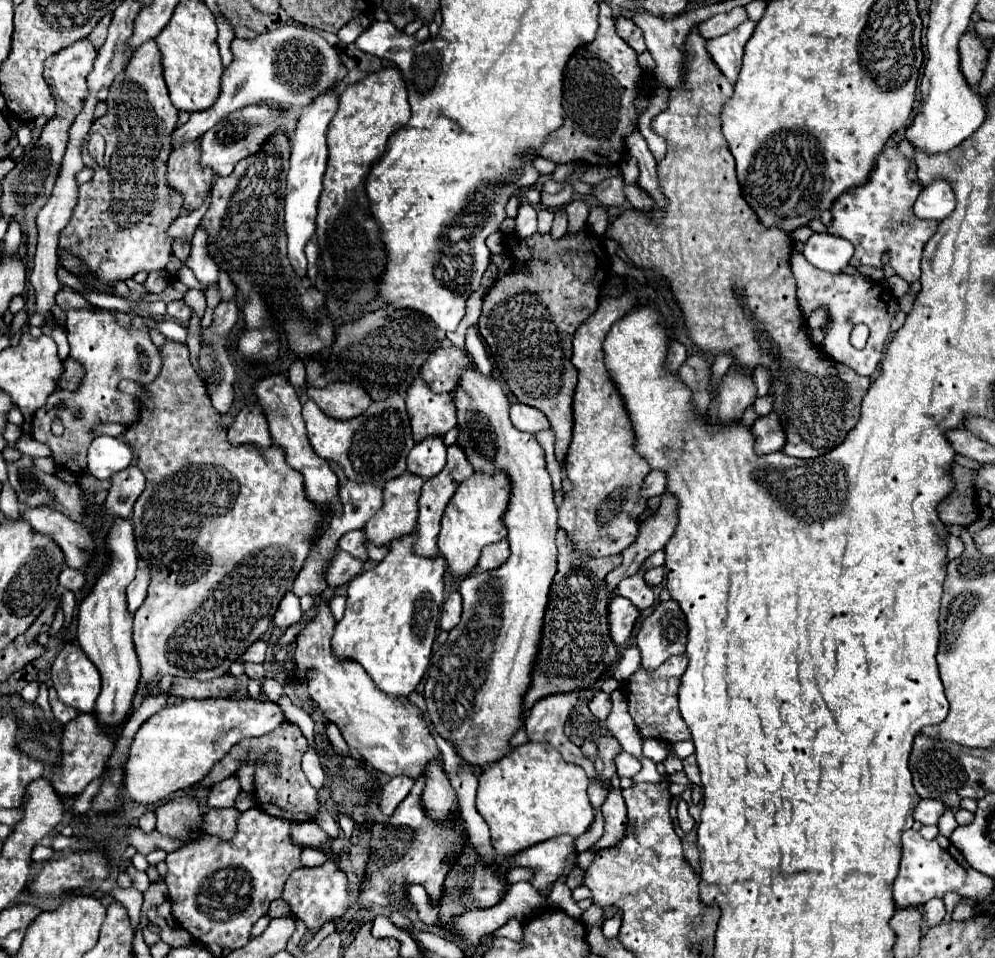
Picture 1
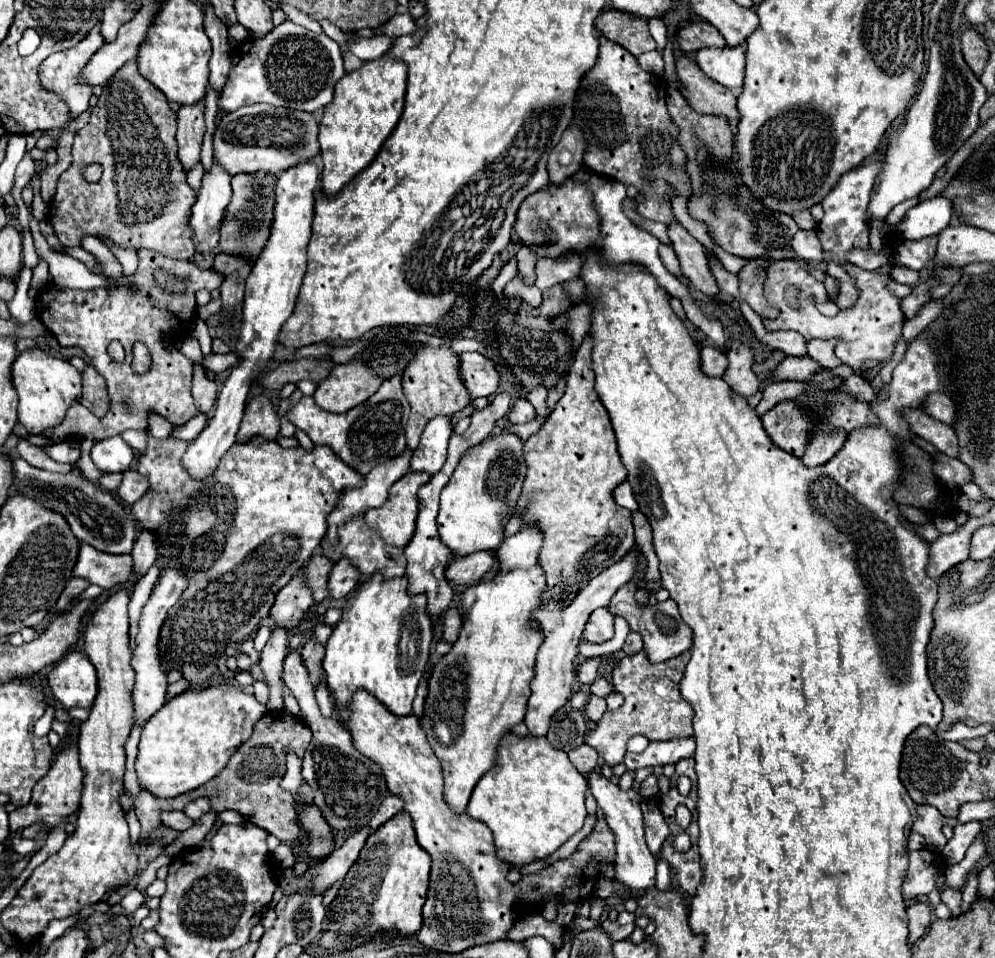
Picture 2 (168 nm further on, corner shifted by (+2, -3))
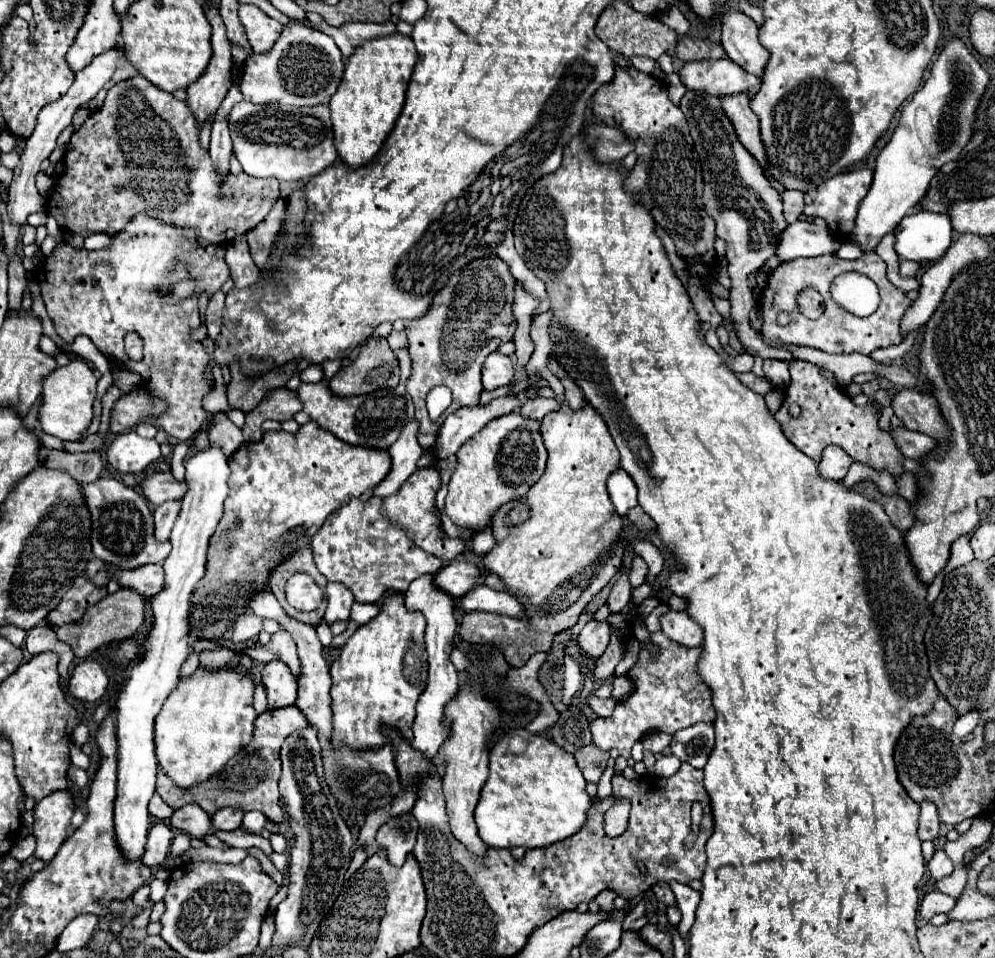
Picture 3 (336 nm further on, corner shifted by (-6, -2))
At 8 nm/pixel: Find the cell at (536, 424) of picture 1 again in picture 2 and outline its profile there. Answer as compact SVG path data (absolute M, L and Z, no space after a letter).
M518 398L518 400L514 402L510 414L508 414L508 418L510 418L512 424L530 422L534 416L536 416L536 410L534 410L534 406L532 406L526 398Z

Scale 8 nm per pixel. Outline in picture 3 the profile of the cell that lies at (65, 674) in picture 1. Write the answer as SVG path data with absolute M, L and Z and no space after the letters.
M94 659L82 661L74 667L68 681L68 693L78 701L98 701L108 689L108 675Z

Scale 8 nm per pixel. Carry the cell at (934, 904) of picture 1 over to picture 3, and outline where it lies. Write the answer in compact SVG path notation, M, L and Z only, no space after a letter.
M938 849L938 851L934 853L934 857L932 857L930 863L928 863L928 869L930 869L934 881L940 881L942 877L948 877L948 875L954 871L950 857L948 857L942 849Z

